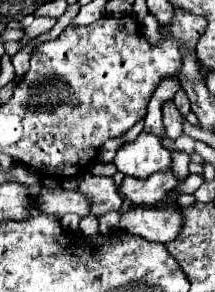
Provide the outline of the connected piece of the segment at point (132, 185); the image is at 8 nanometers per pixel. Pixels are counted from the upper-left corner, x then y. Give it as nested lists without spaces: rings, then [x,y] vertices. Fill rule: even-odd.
[[[170,168],[164,172],[156,172],[154,176],[146,178],[146,180],[126,176],[122,182],[122,188],[120,188],[120,196],[130,198],[132,204],[136,204],[136,206],[154,204],[162,196],[166,196],[170,190],[174,190],[176,186],[178,186],[178,176]]]

